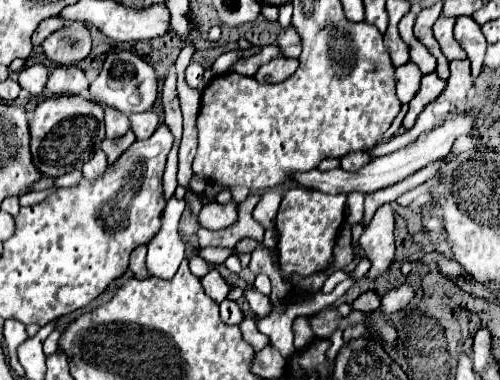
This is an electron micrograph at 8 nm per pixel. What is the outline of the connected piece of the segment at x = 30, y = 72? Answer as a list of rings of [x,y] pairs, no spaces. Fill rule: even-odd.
[[[40,62],[22,68],[20,70],[20,76],[18,76],[20,86],[24,90],[28,90],[32,96],[40,96],[44,92],[46,80],[48,80],[48,66],[46,64],[40,64]]]

